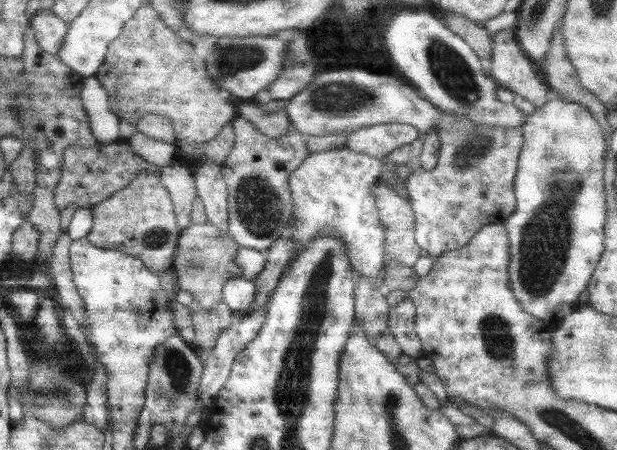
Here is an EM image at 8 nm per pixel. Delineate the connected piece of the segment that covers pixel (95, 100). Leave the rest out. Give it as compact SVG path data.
M94 75L85 77L80 97L89 117L90 129L98 144L120 140L121 120L109 110L107 91Z

